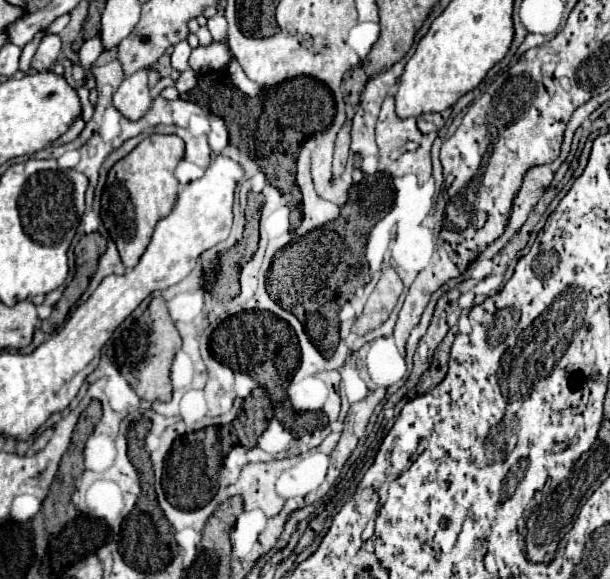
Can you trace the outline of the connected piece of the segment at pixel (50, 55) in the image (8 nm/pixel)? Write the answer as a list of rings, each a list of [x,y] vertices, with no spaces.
[[[46,35],[36,49],[36,55],[32,59],[32,69],[36,69],[36,71],[50,69],[58,61],[60,47],[62,47],[62,41],[58,35]]]

